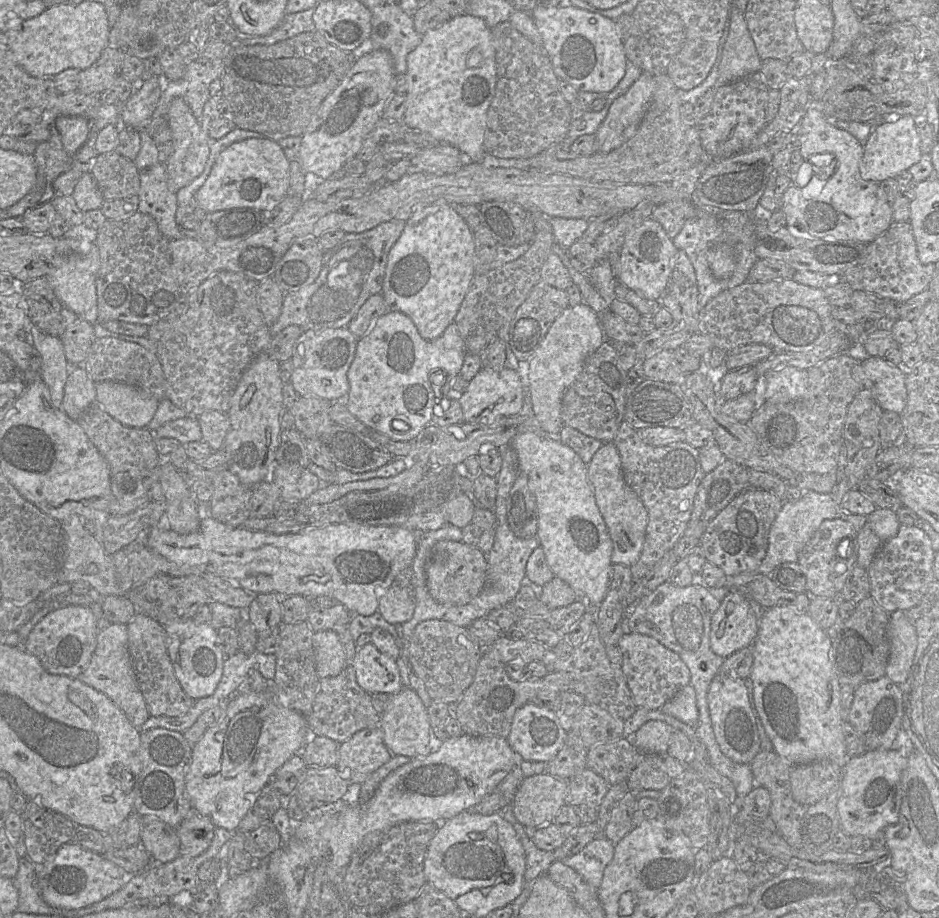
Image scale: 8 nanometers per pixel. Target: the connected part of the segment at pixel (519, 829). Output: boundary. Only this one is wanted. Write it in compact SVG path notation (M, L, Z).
M512 805L501 811L502 817L511 823L524 847L526 853L525 883L533 882L540 875L545 874L551 864L556 861L553 851L538 848L525 831L525 827L516 819Z

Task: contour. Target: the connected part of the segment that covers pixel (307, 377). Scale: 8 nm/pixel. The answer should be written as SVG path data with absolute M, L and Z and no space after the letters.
M347 327L304 330L293 346L291 383L299 396L336 401L349 391L348 368L354 358L356 338Z

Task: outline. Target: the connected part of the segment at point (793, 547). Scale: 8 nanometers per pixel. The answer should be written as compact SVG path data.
M803 491L803 495L796 501L784 501L783 506L776 516L768 536L768 548L765 558L758 569L741 572L729 577L730 587L747 587L757 576L770 576L773 570L784 562L798 562L800 552L811 539L814 532L824 520L841 517L841 509L830 494L815 491Z

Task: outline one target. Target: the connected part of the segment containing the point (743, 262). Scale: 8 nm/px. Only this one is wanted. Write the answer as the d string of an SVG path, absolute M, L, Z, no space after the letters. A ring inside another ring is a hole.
M702 213L702 215L697 215L696 217L685 220L683 228L672 241L679 251L684 251L686 253L694 267L699 290L698 305L700 310L721 292L735 288L746 282L751 268L758 261L758 257L754 252L754 221L738 223L738 221L721 220L712 214ZM717 243L726 243L733 246L736 253L735 270L727 279L716 279L712 275L708 265L707 253Z

